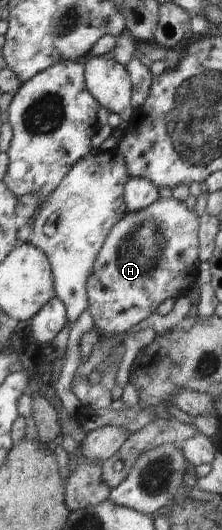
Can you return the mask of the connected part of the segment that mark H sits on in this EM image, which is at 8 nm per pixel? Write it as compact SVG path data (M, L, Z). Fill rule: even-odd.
M173 197L170 199L160 199L151 206L144 208L138 212L127 211L126 215L121 220L118 220L107 235L106 241L100 248L98 257L96 258L93 272L90 274L89 280L86 284L88 294L88 307L95 321L96 328L100 329L103 333L102 339L107 338L107 335L113 333L122 333L132 329L135 325L138 325L141 321L144 321L147 317L150 317L153 313L157 313L156 309L160 307L161 303L164 303L166 299L178 299L184 295L188 295L196 290L196 279L198 276L198 266L196 260L199 257L199 233L198 233L199 219L194 214L194 211L189 211L186 204L175 200Z

